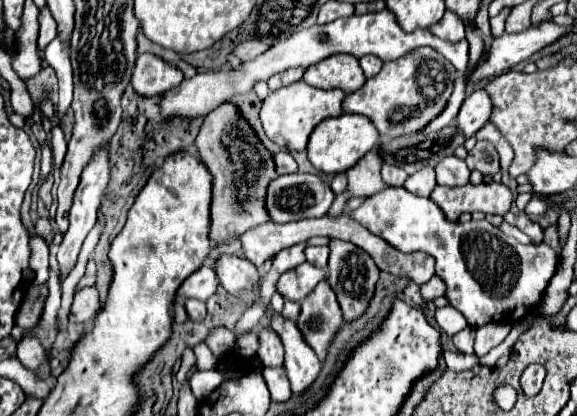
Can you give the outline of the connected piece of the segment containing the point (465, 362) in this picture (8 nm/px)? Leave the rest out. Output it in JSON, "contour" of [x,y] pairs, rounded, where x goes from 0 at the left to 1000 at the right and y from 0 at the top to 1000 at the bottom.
{"contour":[[[768,844],[768,863],[771,863],[775,882],[782,892],[792,892],[792,897],[816,887],[830,873],[827,853],[806,853],[806,849],[792,849],[792,844]]]}

